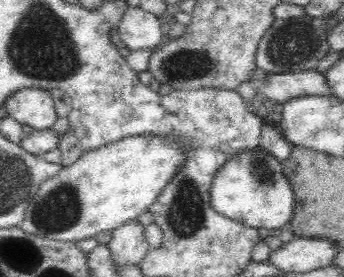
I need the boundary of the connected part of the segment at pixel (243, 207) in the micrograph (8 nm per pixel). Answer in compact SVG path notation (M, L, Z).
M260 145L234 153L224 161L210 183L208 191L214 211L254 229L277 231L286 227L292 217L294 192L283 172L282 163Z

